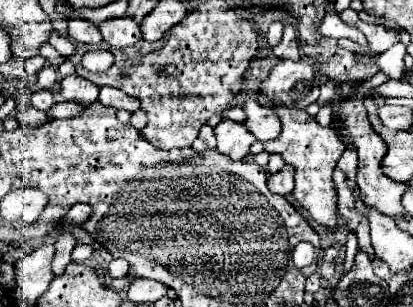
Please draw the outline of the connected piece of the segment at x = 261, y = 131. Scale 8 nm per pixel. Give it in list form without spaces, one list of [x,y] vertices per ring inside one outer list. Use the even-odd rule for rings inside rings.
[[[248,100],[242,104],[246,120],[244,126],[256,136],[256,140],[266,142],[274,140],[280,134],[280,120],[268,106],[260,106],[256,100]]]

